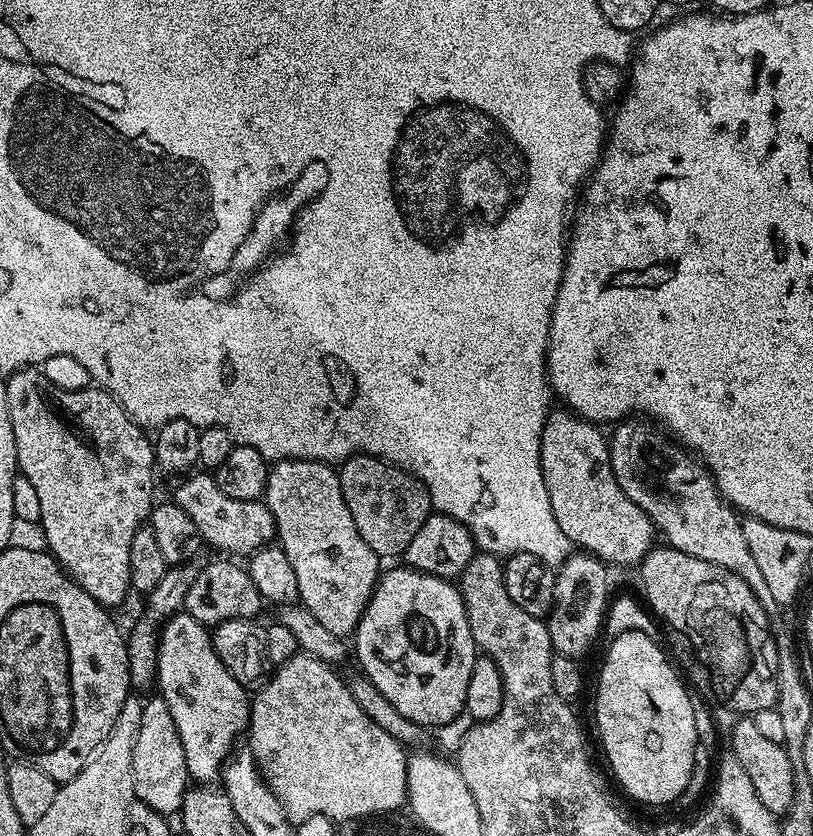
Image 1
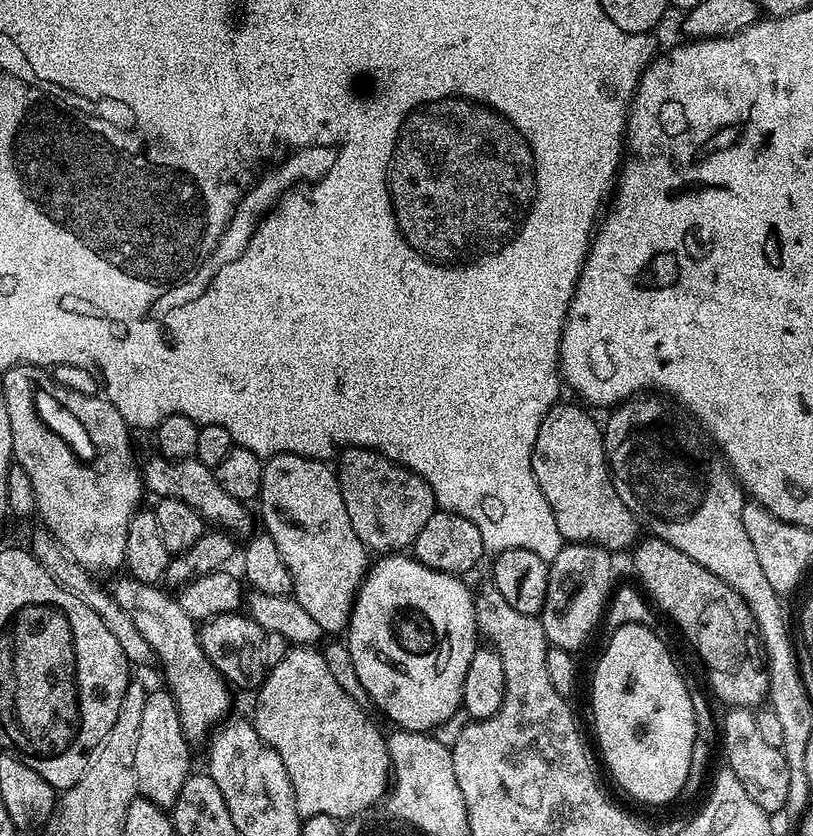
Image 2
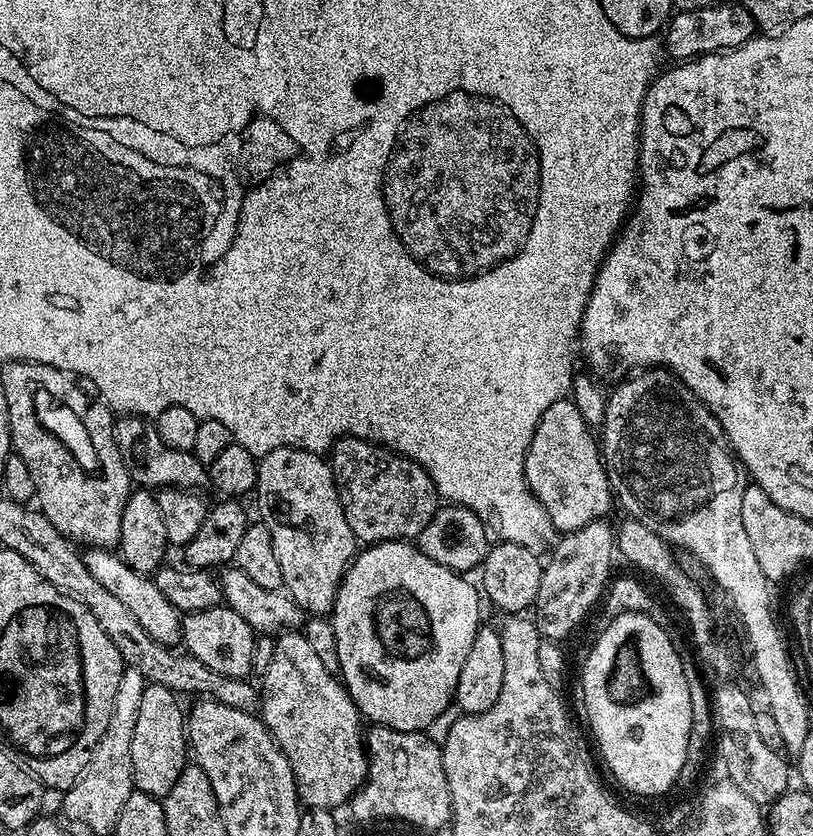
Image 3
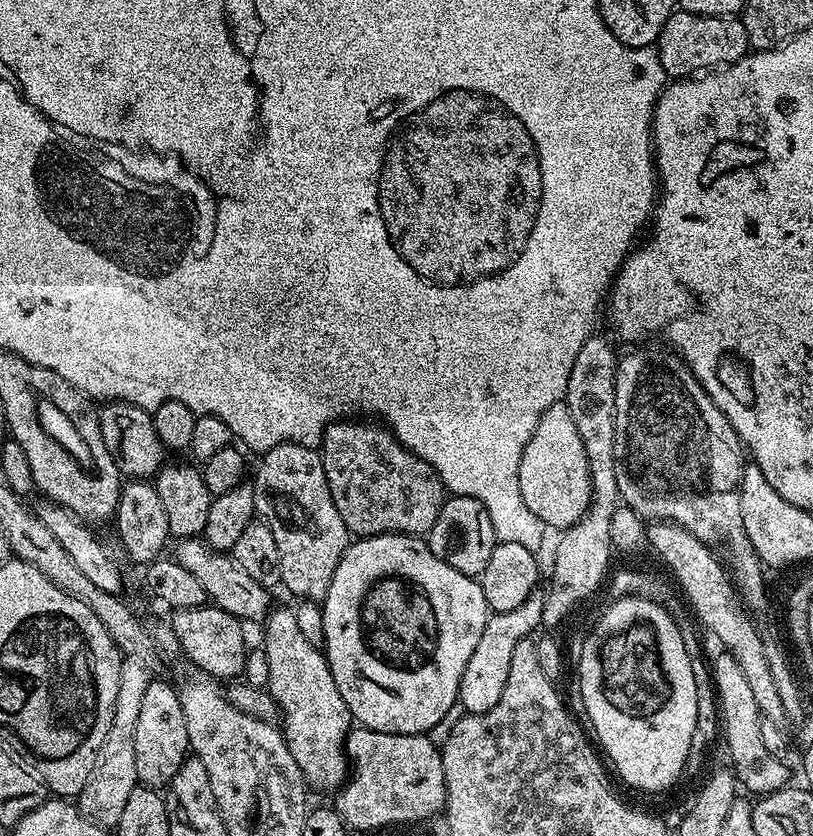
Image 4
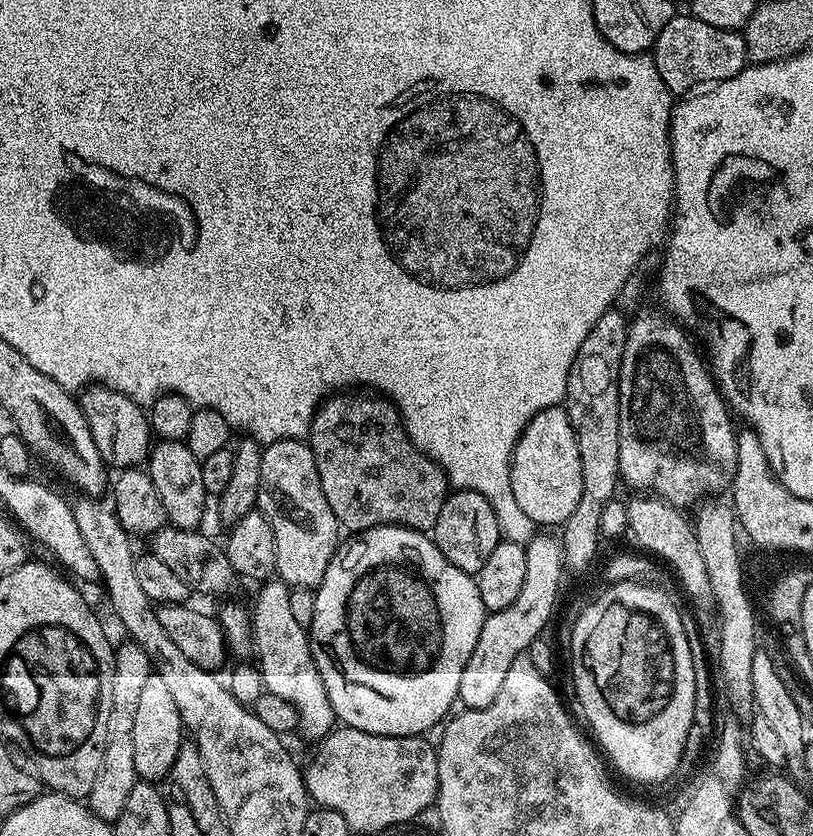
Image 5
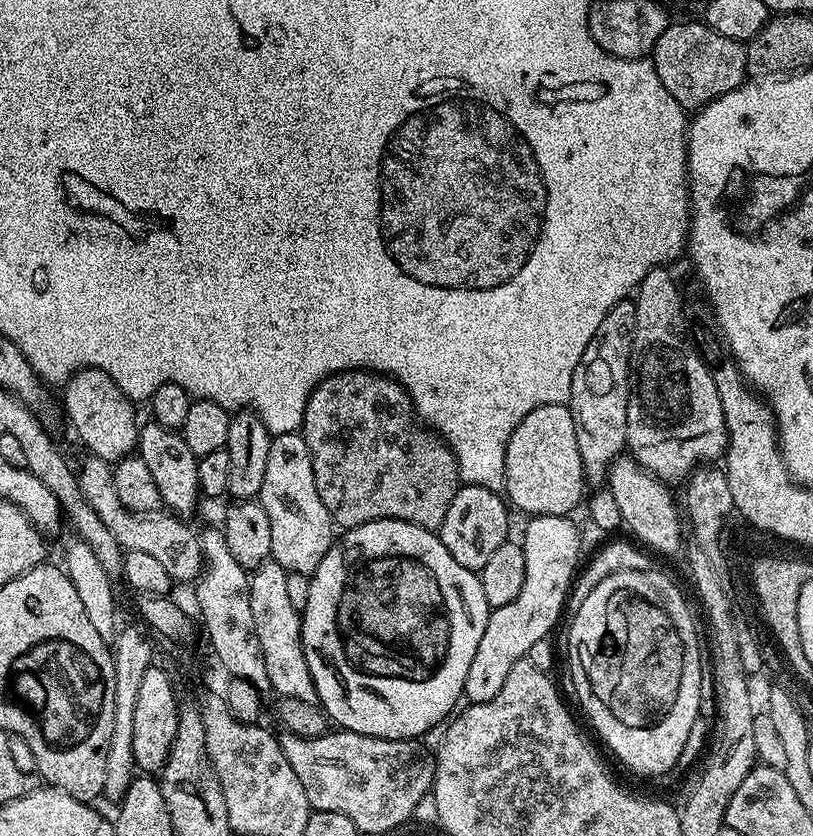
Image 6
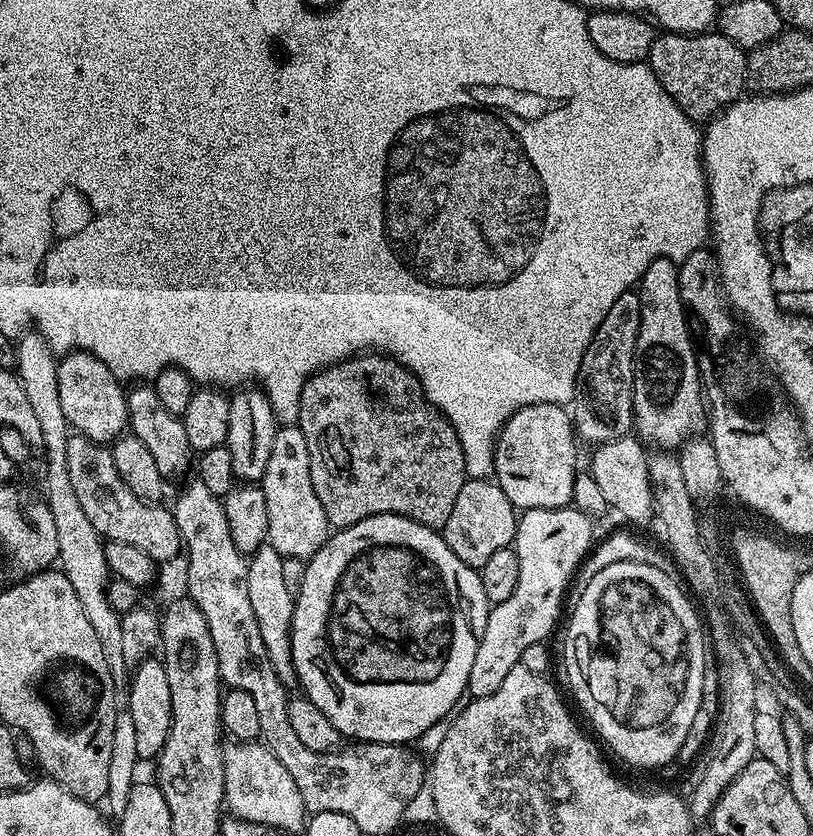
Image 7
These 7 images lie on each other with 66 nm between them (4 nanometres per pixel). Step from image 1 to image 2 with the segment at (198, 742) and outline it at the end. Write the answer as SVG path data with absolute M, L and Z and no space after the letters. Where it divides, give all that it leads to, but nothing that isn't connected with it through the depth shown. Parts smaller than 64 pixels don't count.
M128 578L123 579L111 585L111 596L133 620L138 633L153 648L158 664L164 667L164 680L168 683L165 685L178 706L185 736L192 742L203 741L229 715L227 712L232 708L232 696L228 693L230 685L210 662L210 658L206 658L200 645L197 621L186 614L175 595L167 591L156 592L160 590L152 586L145 587Z

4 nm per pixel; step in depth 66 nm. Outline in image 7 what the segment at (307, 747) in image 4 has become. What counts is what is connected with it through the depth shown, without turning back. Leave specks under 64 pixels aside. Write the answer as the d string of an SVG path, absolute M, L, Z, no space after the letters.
M265 542L257 552L251 553L248 560L246 587L250 593L250 606L254 609L254 619L258 621L258 631L262 633L262 642L266 645L266 654L274 666L274 674L286 686L297 683L294 662L292 661L292 619L296 605L294 593L286 590L286 581L282 575L284 557Z

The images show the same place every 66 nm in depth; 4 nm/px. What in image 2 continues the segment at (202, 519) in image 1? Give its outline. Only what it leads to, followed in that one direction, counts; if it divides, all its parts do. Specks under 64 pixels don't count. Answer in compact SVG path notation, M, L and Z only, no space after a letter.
M152 454L148 461L143 461L142 475L145 489L153 492L153 497L178 498L178 502L186 502L186 506L194 506L194 510L200 512L200 517L209 525L223 530L229 534L236 532L247 533L252 520L248 517L245 505L238 498L230 498L222 486L218 486L216 474L213 469L202 466L202 462L196 459L190 460L168 460L165 456Z

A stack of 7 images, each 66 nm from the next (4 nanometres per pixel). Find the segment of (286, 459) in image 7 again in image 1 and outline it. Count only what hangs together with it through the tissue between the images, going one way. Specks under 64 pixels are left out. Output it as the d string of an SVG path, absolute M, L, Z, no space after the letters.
M323 460L275 461L269 467L262 499L276 523L276 540L283 548L286 558L290 558L290 566L294 566L294 574L298 577L299 603L310 610L310 614L326 630L338 637L351 637L376 589L376 581L382 575L382 560L374 550L370 550L370 546L366 546L366 542L362 542L362 534L358 534L354 518L350 518L346 498L342 498L337 469Z

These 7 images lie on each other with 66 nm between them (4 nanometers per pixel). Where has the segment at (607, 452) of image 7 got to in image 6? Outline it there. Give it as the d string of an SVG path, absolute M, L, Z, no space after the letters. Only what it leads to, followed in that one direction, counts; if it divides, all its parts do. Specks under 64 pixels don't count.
M622 454L610 466L606 487L610 494L614 494L614 502L618 502L623 527L628 527L633 532L631 535L645 549L653 553L661 552L664 556L672 556L679 550L682 514L676 510L667 483L657 480L653 473L647 472L631 455Z

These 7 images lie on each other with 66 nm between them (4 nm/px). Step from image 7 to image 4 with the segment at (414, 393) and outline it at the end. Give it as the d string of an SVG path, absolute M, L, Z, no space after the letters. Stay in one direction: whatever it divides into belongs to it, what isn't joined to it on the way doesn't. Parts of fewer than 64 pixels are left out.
M356 418L338 420L325 427L318 451L322 458L322 470L326 470L330 498L334 498L334 506L338 506L338 514L342 514L342 522L346 522L353 537L381 536L395 532L400 536L423 537L430 526L434 526L438 510L442 510L446 499L446 489L440 481L440 475L425 460L403 448L387 427L376 422L361 422Z

